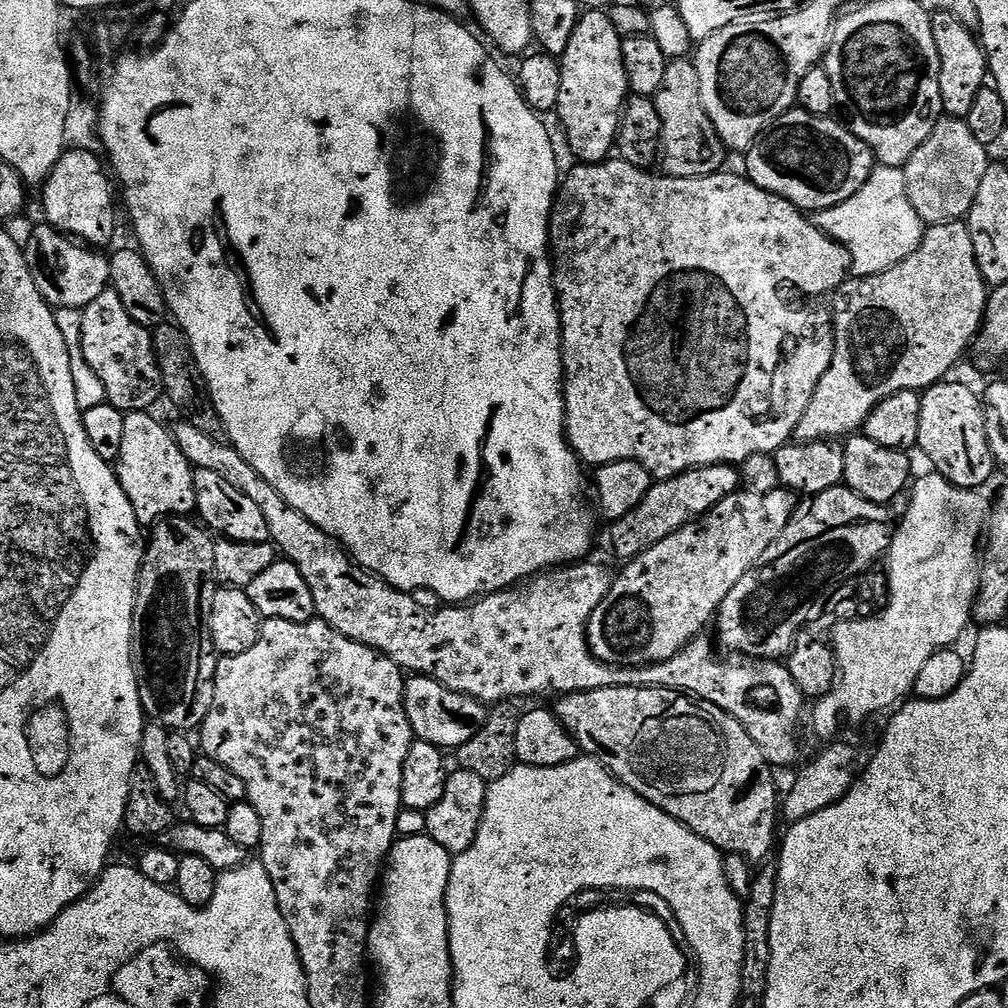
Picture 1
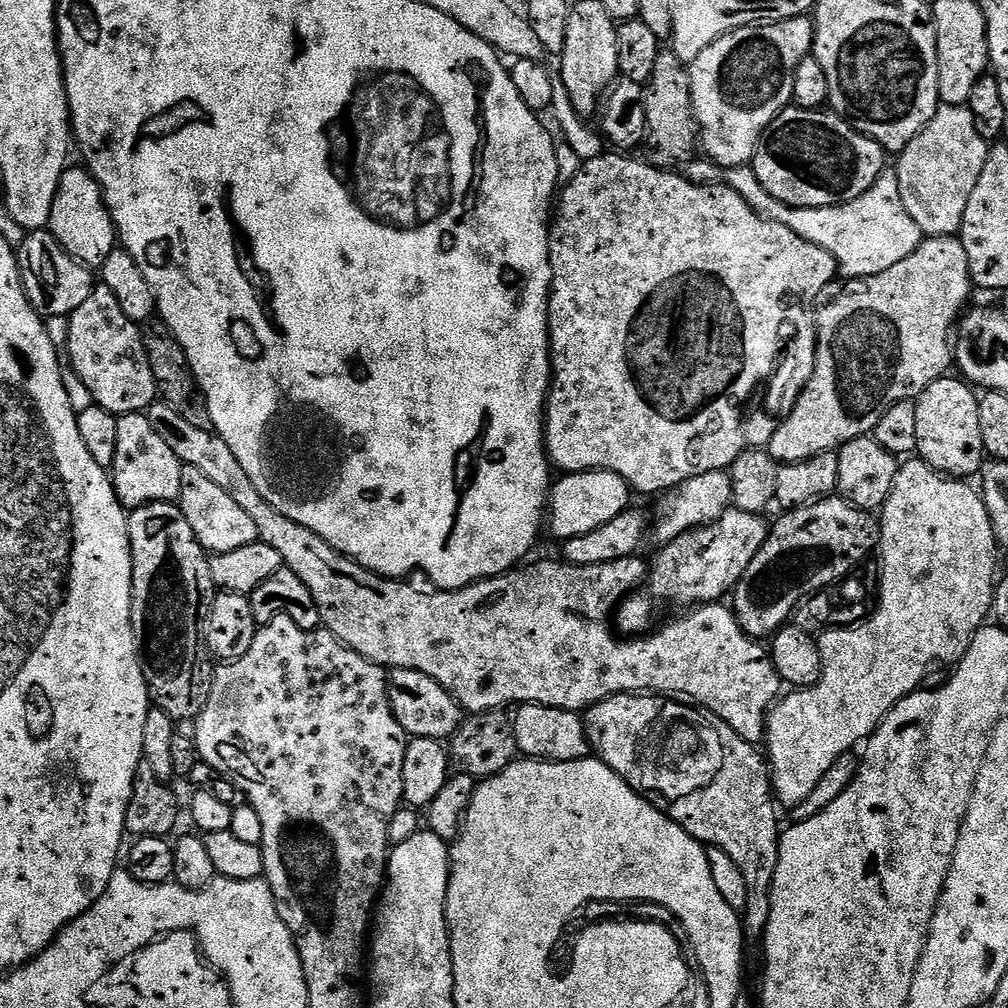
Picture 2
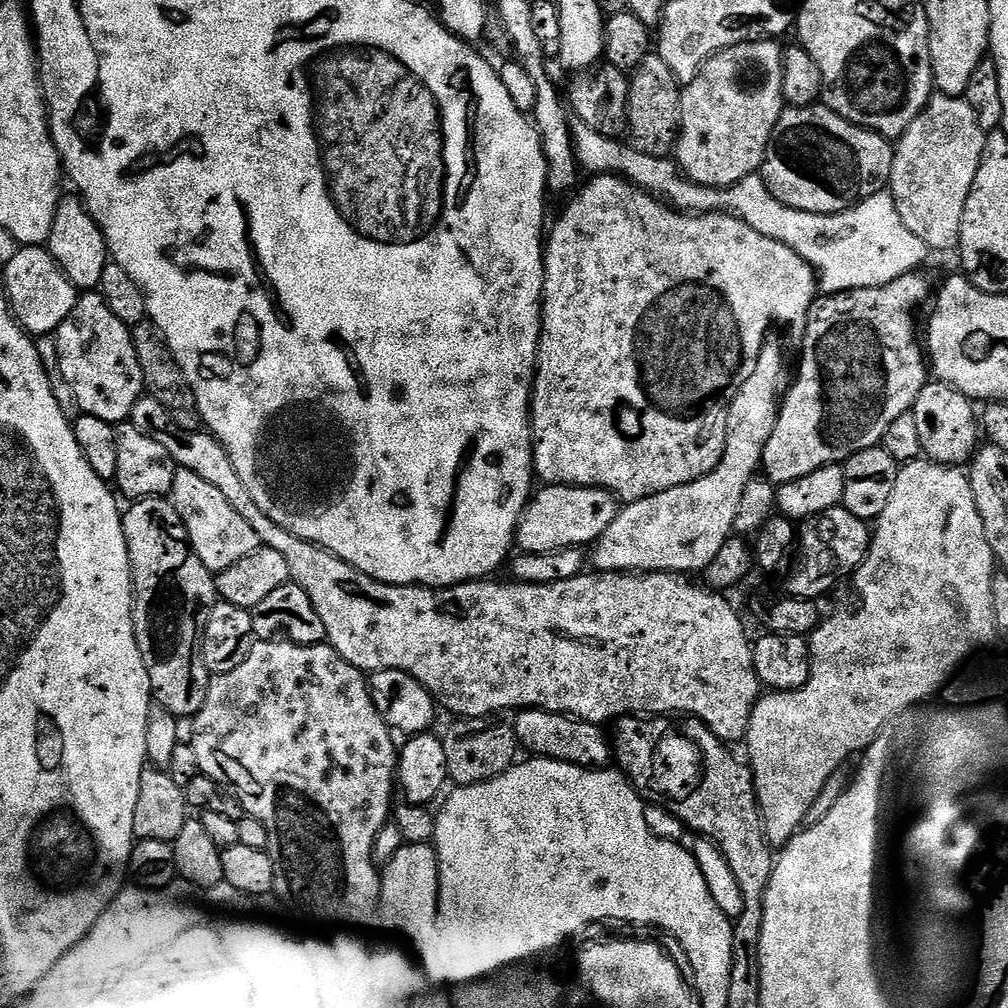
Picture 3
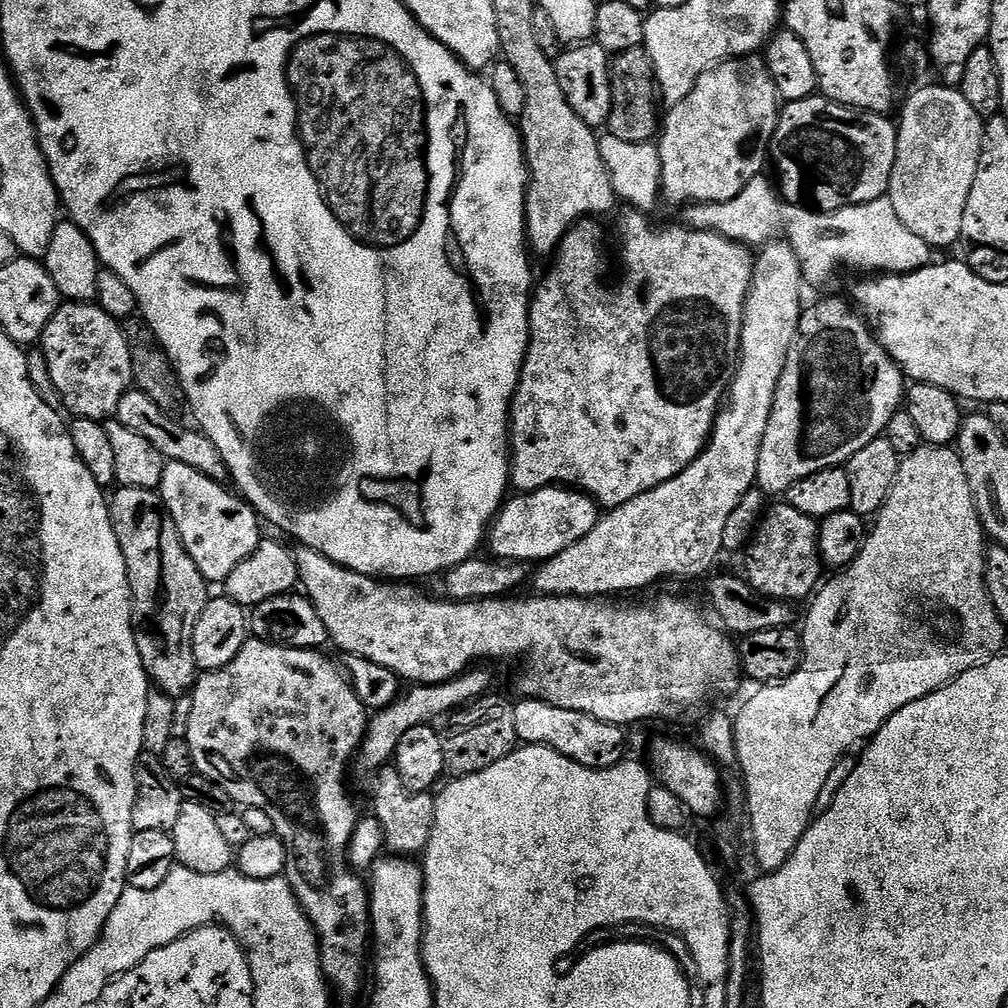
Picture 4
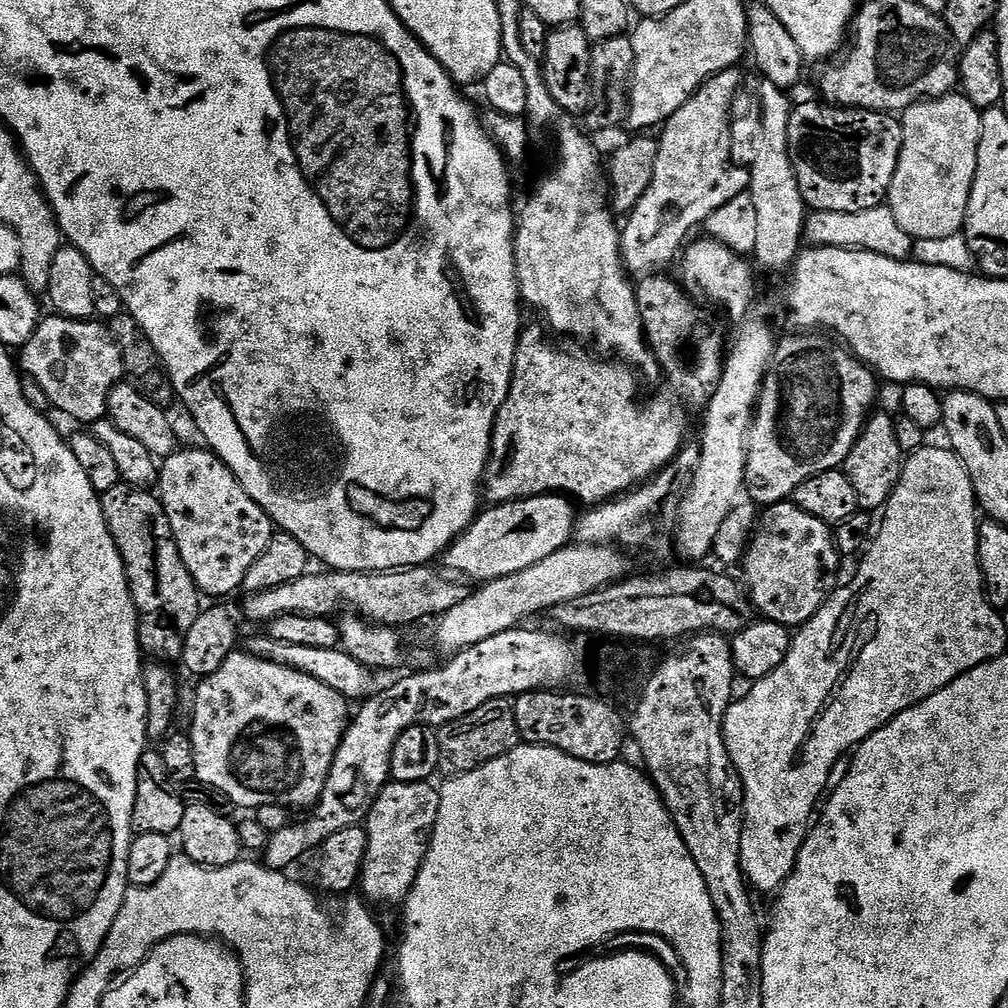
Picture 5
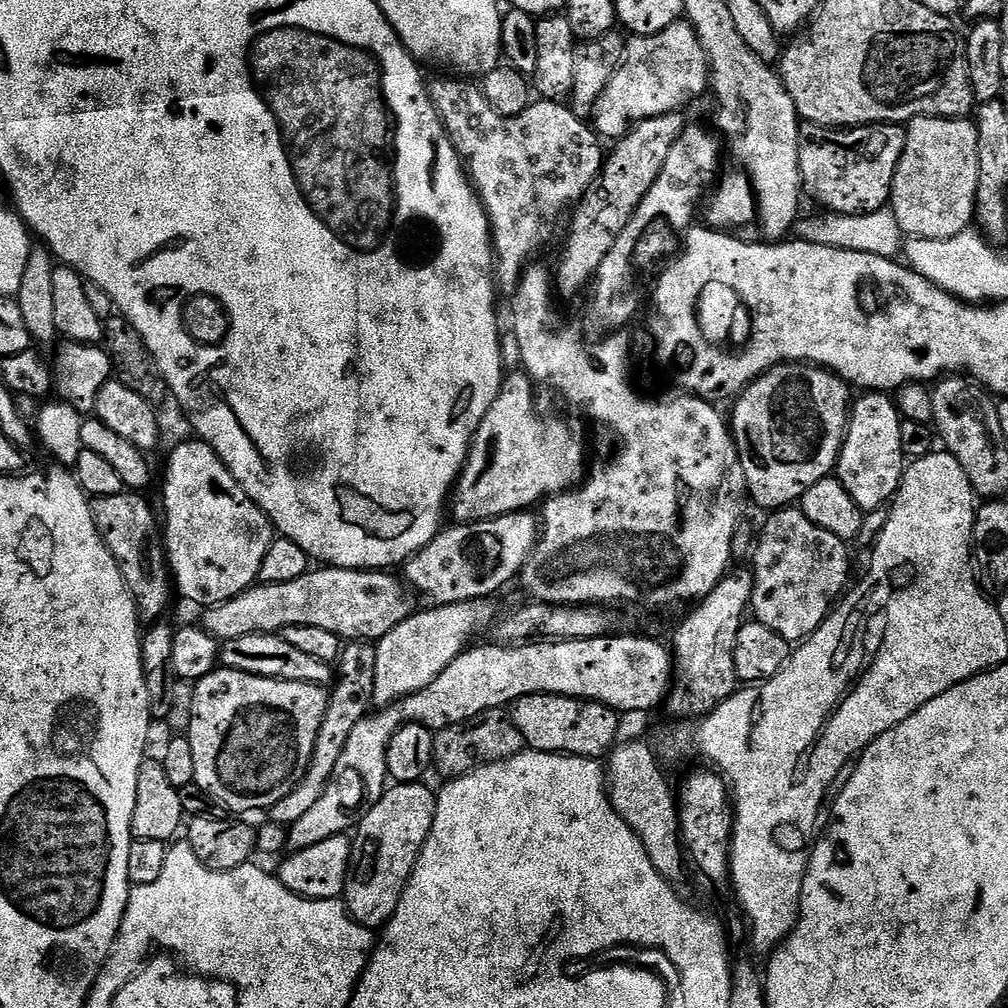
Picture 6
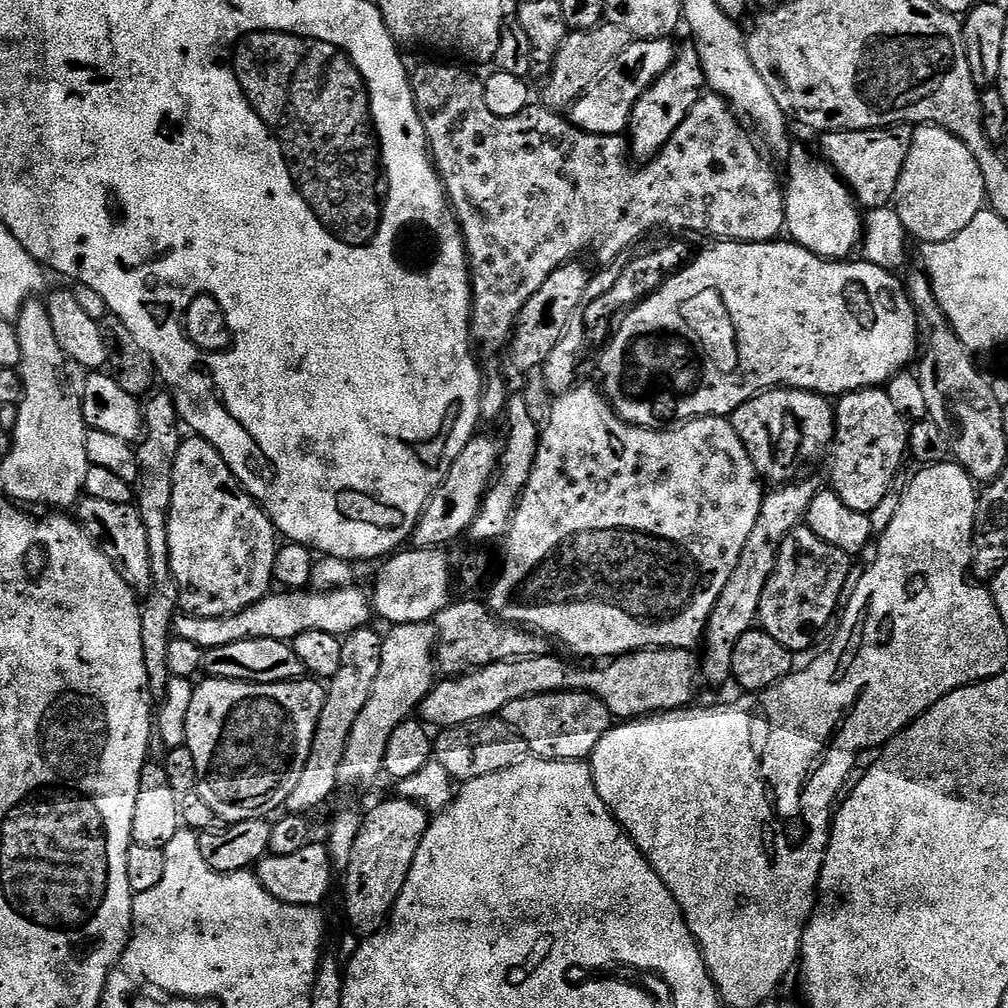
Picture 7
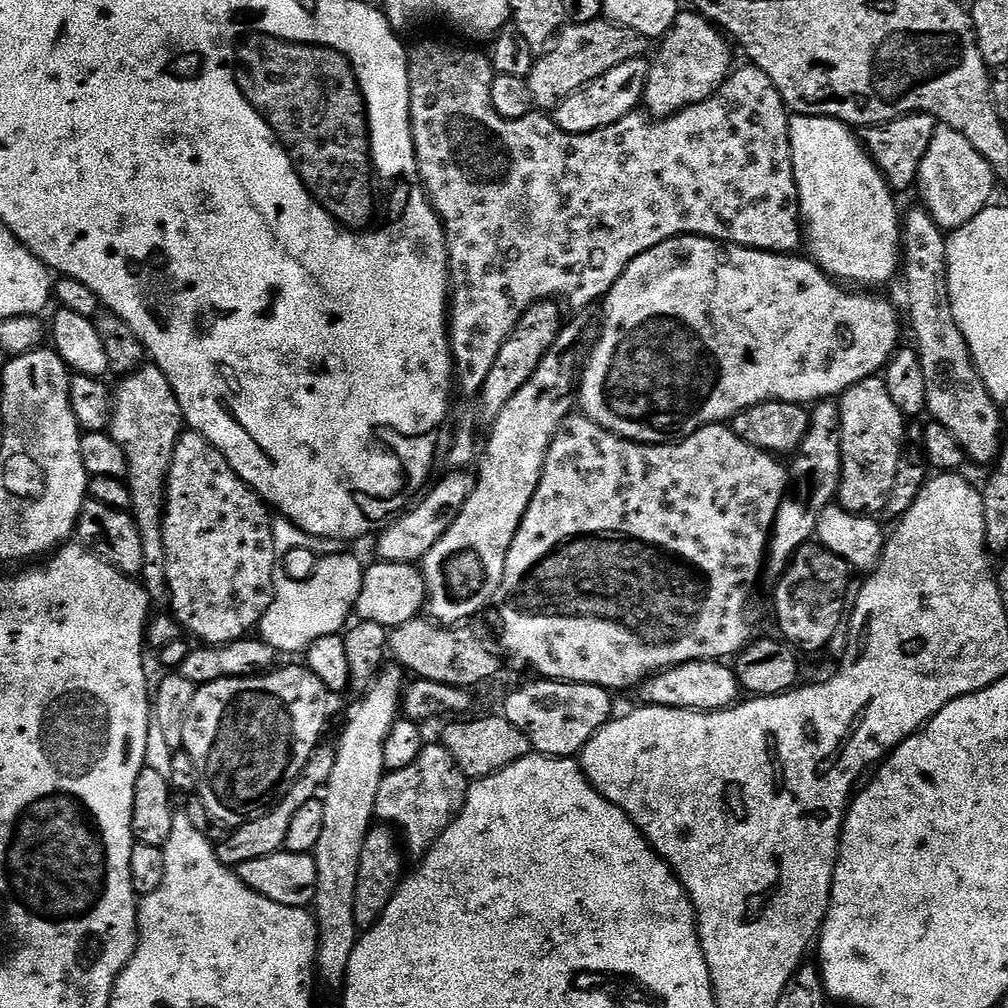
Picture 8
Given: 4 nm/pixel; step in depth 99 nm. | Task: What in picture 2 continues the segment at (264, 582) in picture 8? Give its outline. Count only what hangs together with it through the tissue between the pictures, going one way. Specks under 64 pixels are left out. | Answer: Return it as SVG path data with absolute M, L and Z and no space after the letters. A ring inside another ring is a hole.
M185 466L182 470L182 490L178 501L186 522L190 522L190 530L194 530L194 538L205 552L215 554L238 550L241 546L250 546L259 541L258 526L250 519L250 514L234 502L234 498L218 482L210 482L202 470Z

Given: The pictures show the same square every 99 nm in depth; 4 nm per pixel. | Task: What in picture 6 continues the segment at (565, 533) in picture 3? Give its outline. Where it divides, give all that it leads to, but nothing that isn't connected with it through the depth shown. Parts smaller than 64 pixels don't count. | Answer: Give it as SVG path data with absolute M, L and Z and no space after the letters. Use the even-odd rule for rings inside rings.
M523 511L510 515L498 516L476 524L454 524L452 528L443 527L423 550L405 561L403 570L405 581L415 590L426 594L435 605L457 604L460 601L489 599L508 582L519 577L529 554L536 548L539 540L540 524L532 516L533 513Z

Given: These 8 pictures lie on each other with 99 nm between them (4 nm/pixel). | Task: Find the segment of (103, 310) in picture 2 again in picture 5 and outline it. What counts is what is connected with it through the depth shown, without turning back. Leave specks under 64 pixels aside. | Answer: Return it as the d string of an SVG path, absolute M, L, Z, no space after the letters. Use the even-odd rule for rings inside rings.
M48 314L41 319L34 330L30 342L26 342L18 352L18 367L25 377L42 388L46 398L50 398L53 409L65 412L72 420L81 420L81 425L91 426L95 420L105 419L108 410L108 395L124 380L122 354L114 342L111 332L103 323L91 320L71 320L65 316Z

